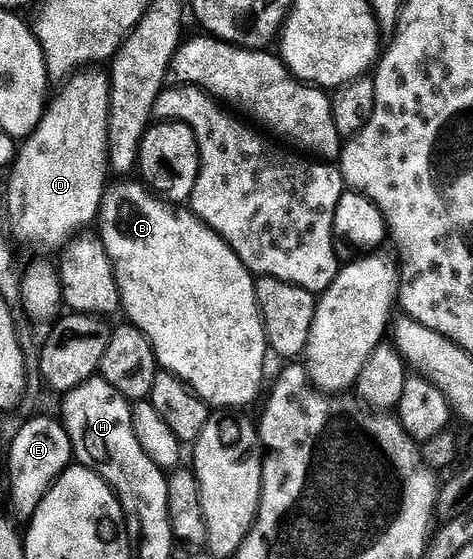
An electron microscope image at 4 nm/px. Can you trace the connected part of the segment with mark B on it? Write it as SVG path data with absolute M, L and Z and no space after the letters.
M145 184L138 185L114 185L107 188L102 196L102 205L98 208L96 218L96 232L102 238L104 247L114 264L114 278L120 291L122 300L121 312L126 313L125 320L136 326L152 343L154 354L159 366L165 372L176 375L186 384L208 407L218 411L238 411L241 405L250 405L258 397L262 389L262 380L266 377L266 357L268 358L268 346L266 343L266 332L262 316L258 310L258 300L254 290L255 274L244 267L242 258L228 247L228 243L216 231L212 231L198 216L189 208L179 207L161 196L155 195Z

